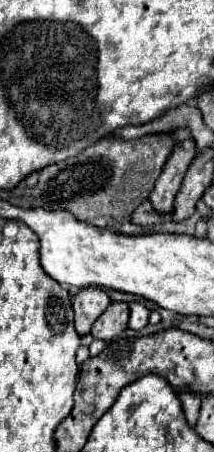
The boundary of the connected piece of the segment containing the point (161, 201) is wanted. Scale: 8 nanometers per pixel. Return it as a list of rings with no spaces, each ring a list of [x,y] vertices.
[[[185,139],[185,141],[177,143],[167,165],[163,167],[161,177],[155,183],[155,189],[149,195],[149,201],[155,209],[155,213],[163,213],[163,215],[173,213],[175,195],[177,195],[181,181],[183,181],[183,177],[185,177],[195,155],[197,155],[197,147],[195,147],[193,139]]]

